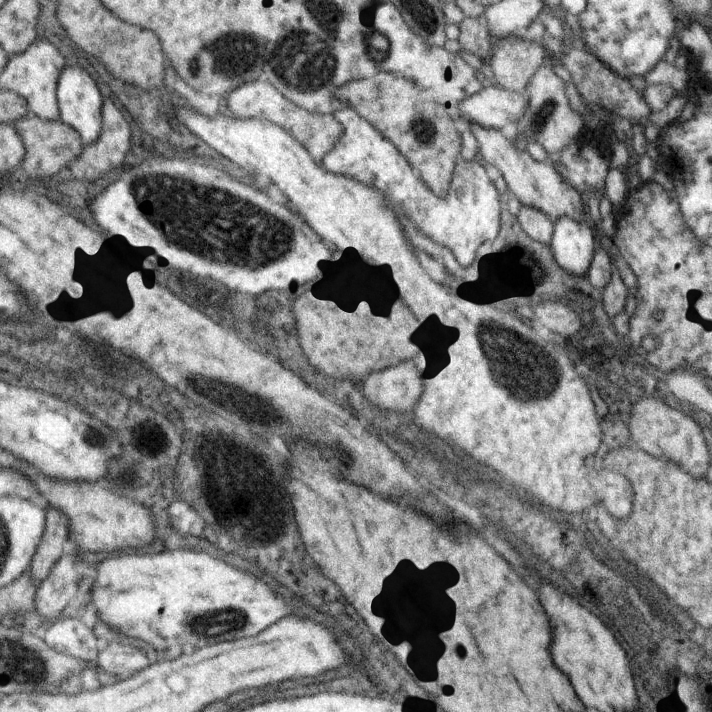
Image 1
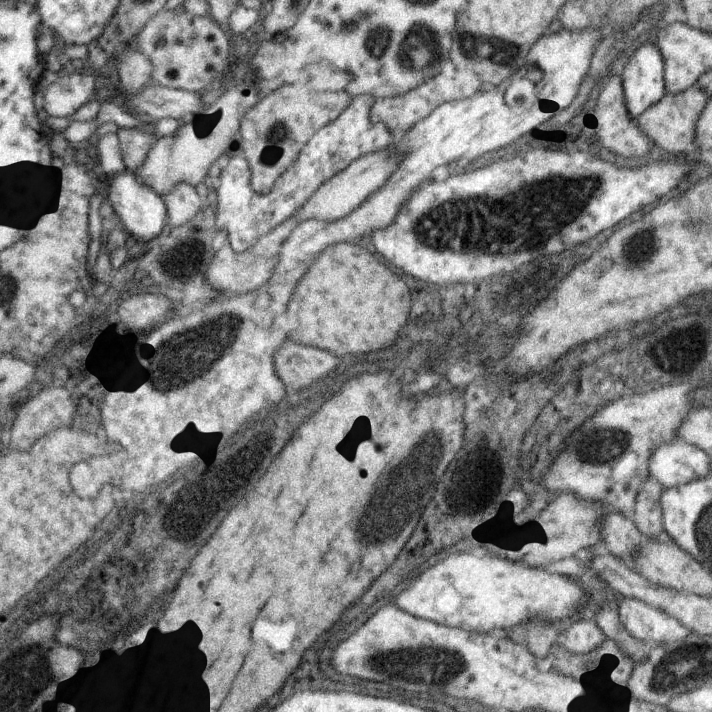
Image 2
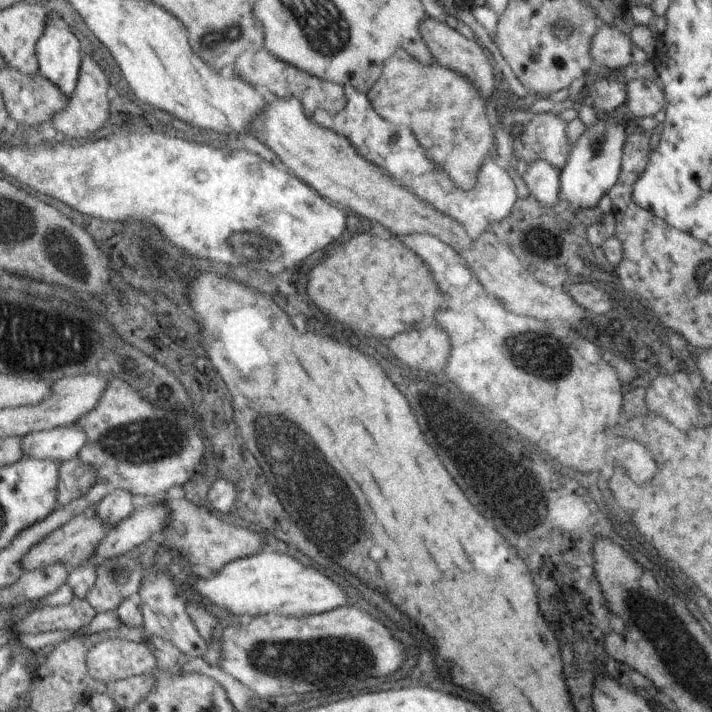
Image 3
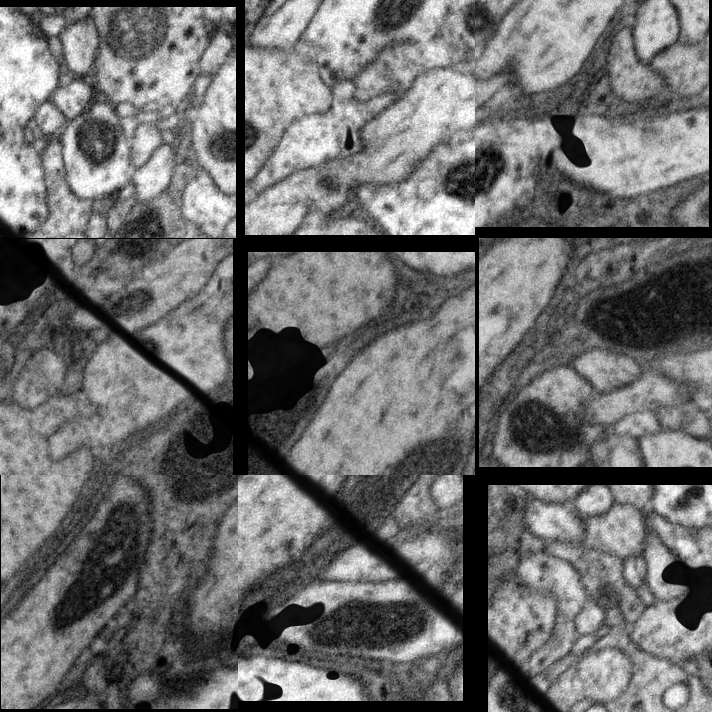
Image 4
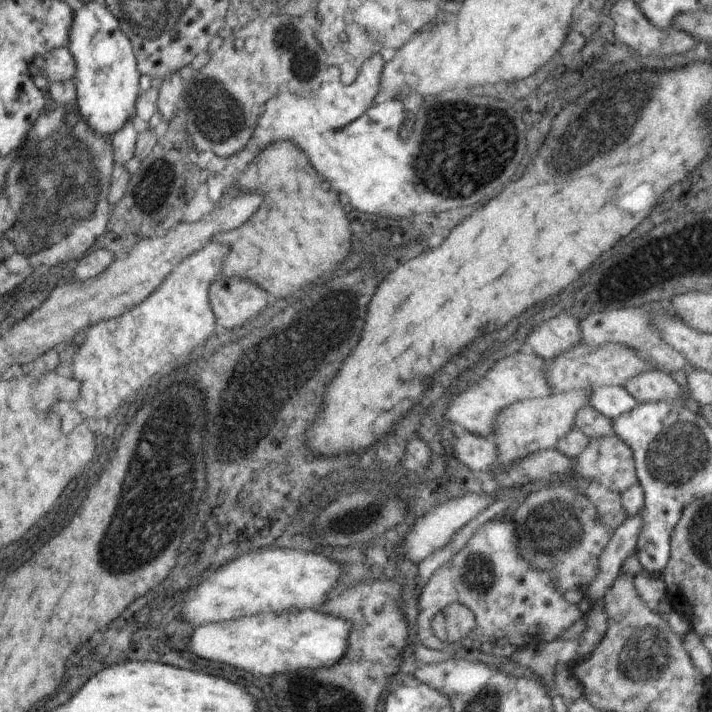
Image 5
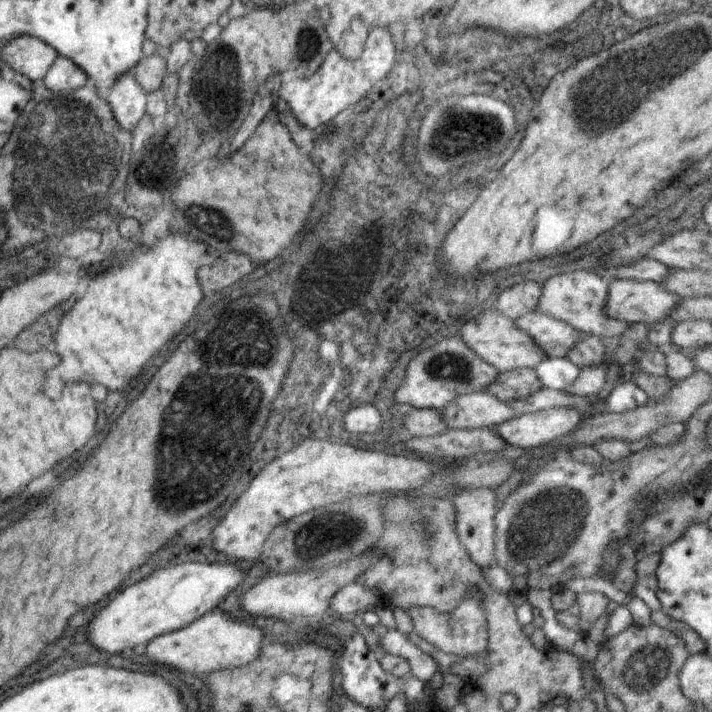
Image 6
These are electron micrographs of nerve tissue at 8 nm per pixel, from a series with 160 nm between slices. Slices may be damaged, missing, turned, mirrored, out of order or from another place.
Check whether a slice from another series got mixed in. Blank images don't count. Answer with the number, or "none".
none

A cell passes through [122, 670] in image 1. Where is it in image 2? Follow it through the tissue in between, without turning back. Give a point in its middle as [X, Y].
[583, 638]

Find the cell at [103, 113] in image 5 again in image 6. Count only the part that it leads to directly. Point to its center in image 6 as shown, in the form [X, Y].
[98, 18]

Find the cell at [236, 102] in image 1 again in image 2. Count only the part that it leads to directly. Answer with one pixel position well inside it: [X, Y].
[400, 114]

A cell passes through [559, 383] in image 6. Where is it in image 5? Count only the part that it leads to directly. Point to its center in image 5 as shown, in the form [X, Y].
[612, 402]

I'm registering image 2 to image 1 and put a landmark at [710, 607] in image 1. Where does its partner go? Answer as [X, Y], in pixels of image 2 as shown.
[1, 607]

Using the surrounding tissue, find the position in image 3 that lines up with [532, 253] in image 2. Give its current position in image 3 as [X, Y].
[179, 253]

